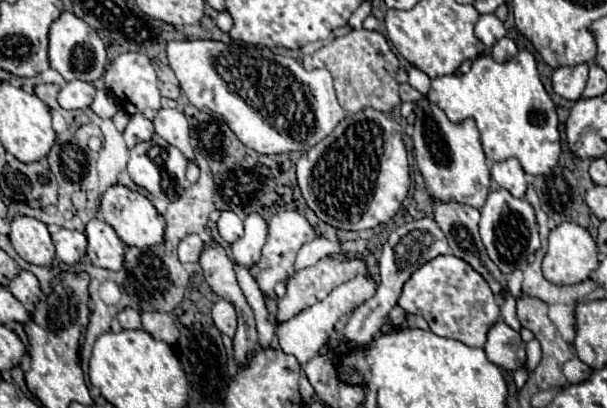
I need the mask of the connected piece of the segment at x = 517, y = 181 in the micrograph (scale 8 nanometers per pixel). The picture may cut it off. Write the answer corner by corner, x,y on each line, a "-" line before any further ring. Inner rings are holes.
507,159
503,163
493,163
491,179
499,187
507,189
513,197
525,197
525,191
527,191
525,171
523,171
523,167
519,167
517,159

